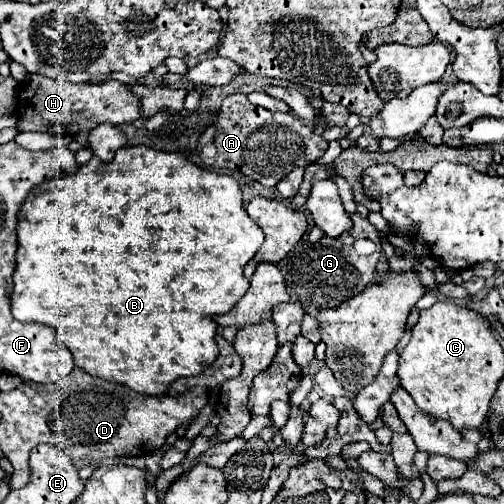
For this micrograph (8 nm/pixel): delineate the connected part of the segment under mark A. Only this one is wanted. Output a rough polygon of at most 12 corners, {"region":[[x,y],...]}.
{"region":[[238,92],[200,136],[202,162],[274,188],[328,142]]}

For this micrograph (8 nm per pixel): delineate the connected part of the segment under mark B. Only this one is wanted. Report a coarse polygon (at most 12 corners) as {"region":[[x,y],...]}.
{"region":[[124,146],[30,190],[12,314],[160,396],[216,360],[264,232]]}

